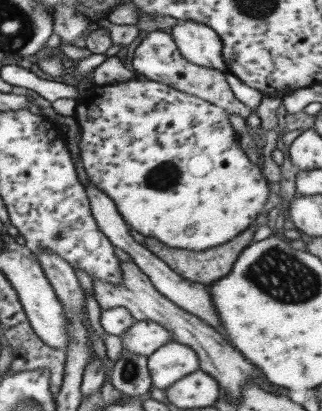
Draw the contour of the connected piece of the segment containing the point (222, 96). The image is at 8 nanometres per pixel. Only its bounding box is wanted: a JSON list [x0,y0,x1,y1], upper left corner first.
[131,30,251,119]

